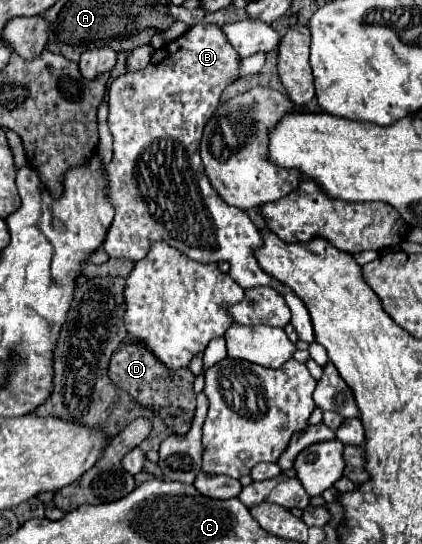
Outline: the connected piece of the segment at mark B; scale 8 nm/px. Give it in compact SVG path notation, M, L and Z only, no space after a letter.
M194 25L176 41L154 51L150 63L144 69L124 73L110 83L108 127L114 137L114 157L108 163L106 171L110 177L110 201L116 207L116 215L108 229L104 251L116 259L140 261L150 253L152 243L162 241L198 263L226 261L230 263L232 279L242 289L270 285L278 293L282 293L292 311L292 325L298 337L306 343L314 343L314 329L304 303L290 289L286 289L276 279L266 275L254 259L254 251L262 245L258 229L254 229L254 223L250 221L246 211L232 209L230 205L224 205L220 197L216 197L216 189L212 189L212 183L208 181L204 165L200 161L198 149L204 125L216 111L224 89L238 79L240 79L240 55L226 41L220 27Z

